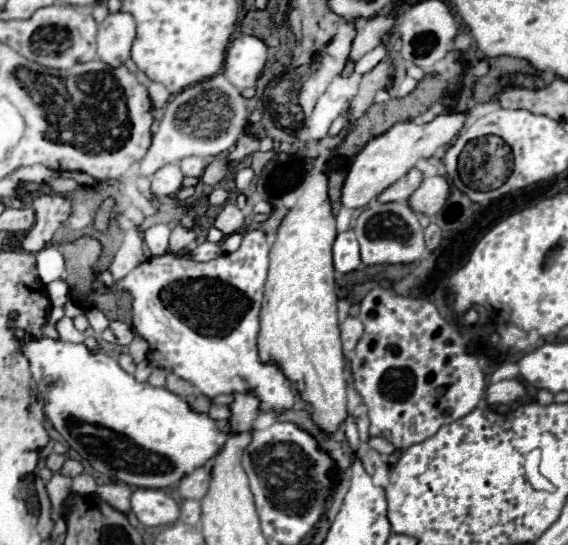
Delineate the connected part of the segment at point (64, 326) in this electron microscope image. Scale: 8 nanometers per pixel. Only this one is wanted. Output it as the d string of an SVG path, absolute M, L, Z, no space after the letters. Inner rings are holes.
M66 316L56 322L56 330L58 330L58 336L60 336L62 340L68 340L68 342L84 342L84 340L86 340L84 332L76 330L74 324L72 324L72 320L66 318Z

